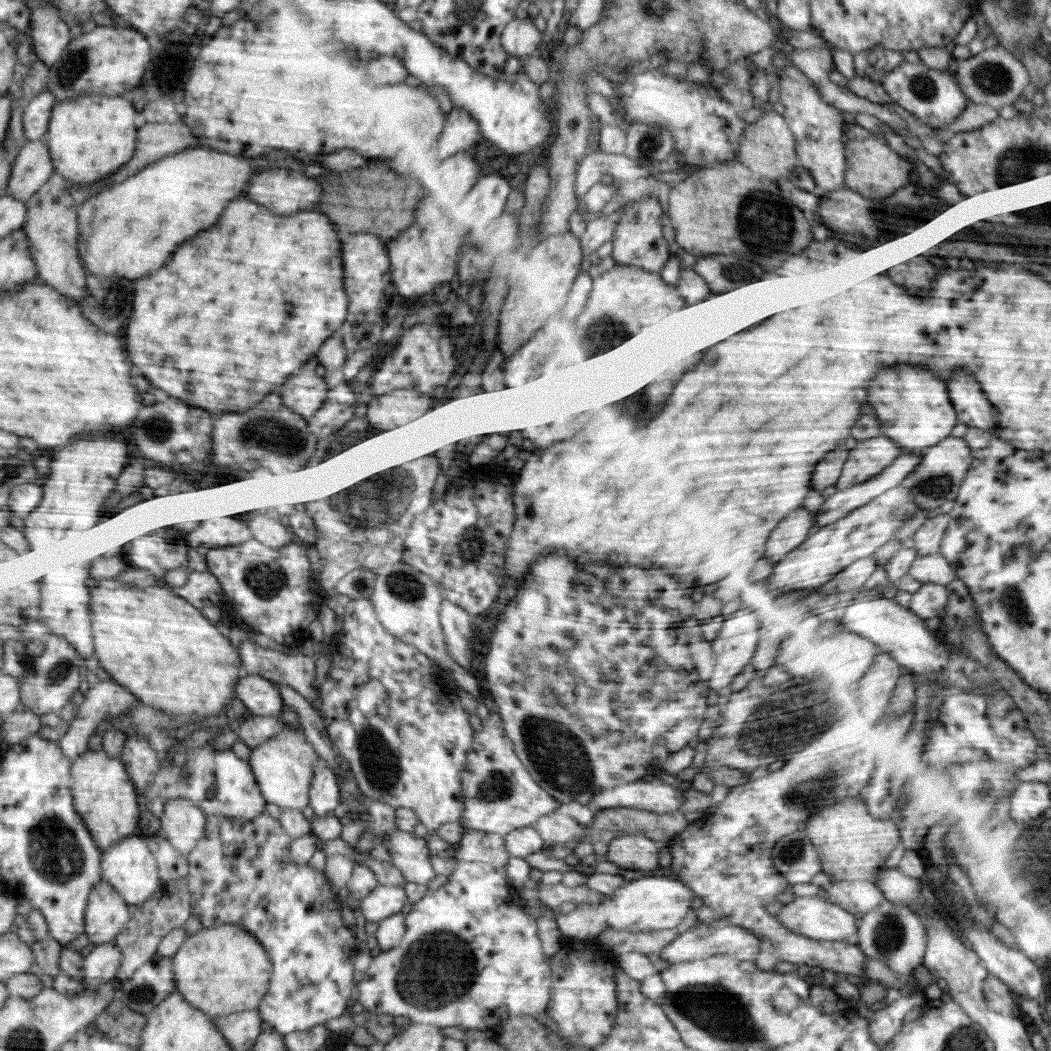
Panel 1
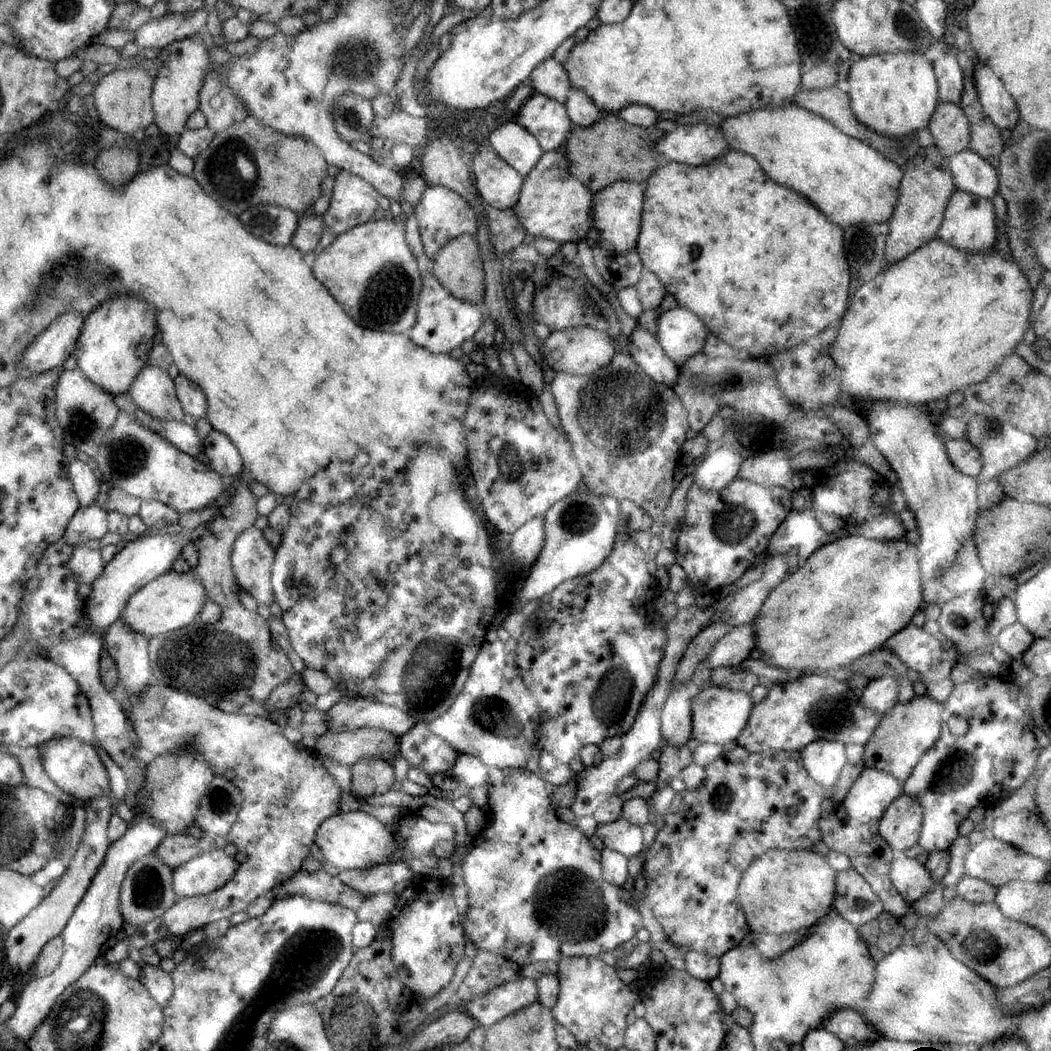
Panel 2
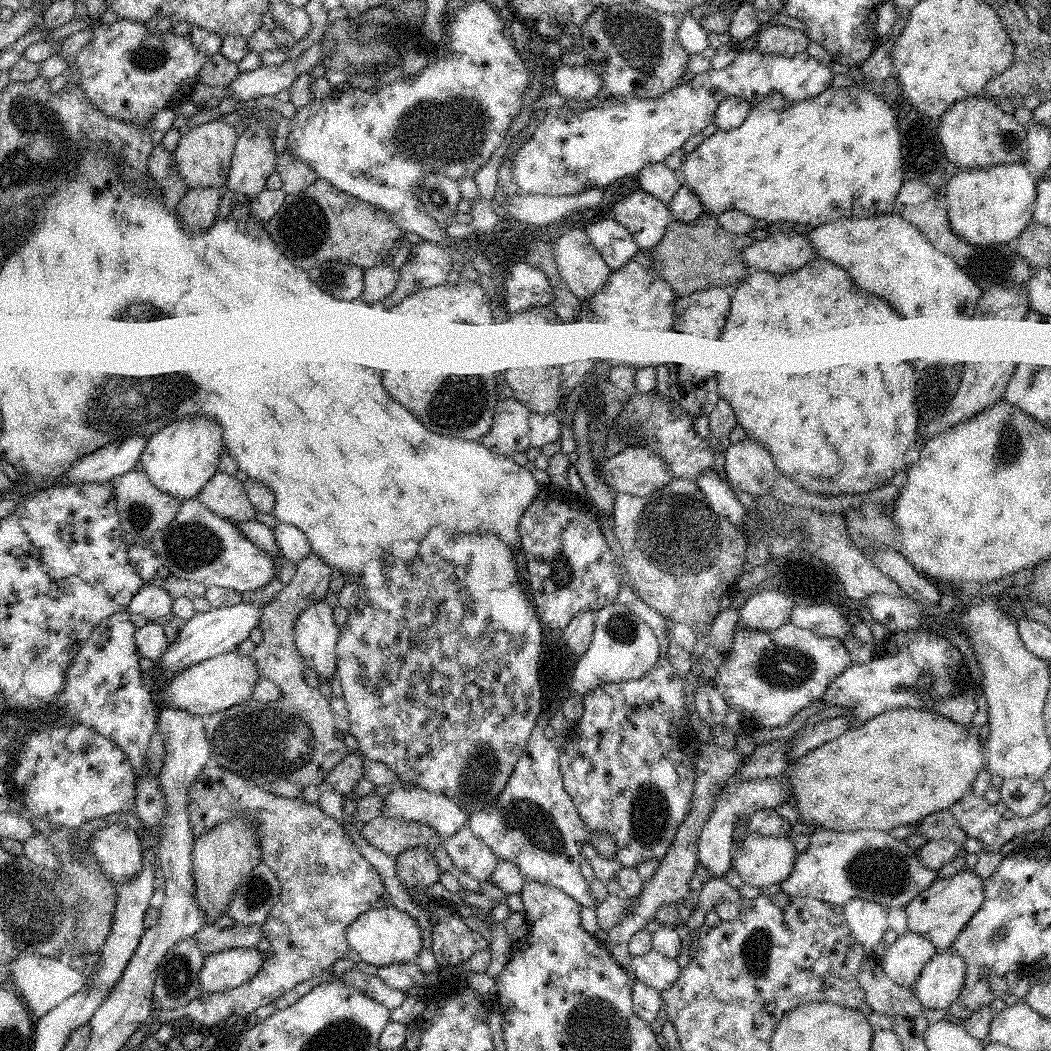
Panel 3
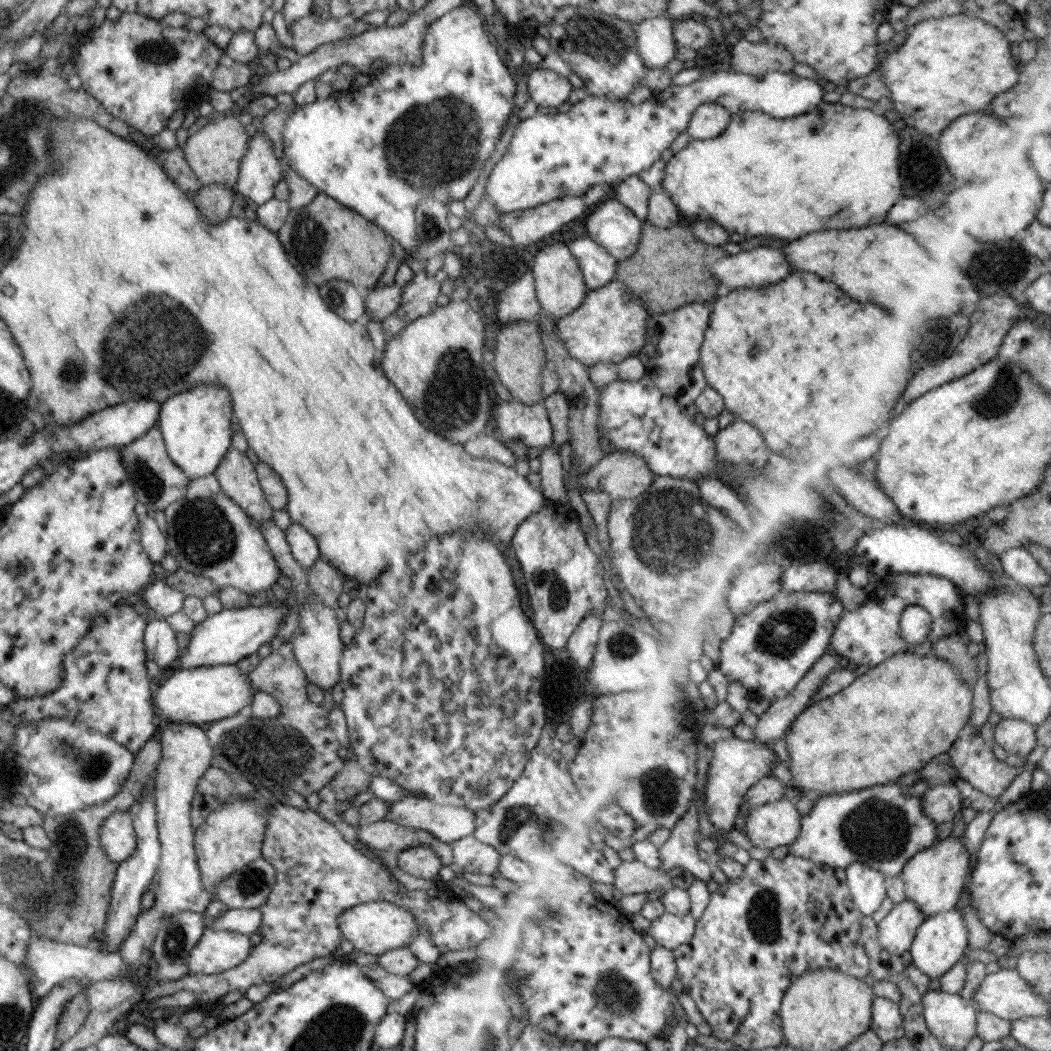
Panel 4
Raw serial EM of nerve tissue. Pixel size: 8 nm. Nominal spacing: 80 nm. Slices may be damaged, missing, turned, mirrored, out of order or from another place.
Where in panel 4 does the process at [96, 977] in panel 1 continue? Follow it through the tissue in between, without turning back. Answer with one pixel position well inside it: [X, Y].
[950, 1019]

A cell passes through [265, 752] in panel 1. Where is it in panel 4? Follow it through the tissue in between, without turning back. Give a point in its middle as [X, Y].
[779, 824]

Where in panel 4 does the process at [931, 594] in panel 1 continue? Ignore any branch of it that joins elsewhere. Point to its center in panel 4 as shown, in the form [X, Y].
[161, 647]

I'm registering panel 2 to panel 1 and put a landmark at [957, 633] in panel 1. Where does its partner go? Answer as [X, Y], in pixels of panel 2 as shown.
[50, 603]

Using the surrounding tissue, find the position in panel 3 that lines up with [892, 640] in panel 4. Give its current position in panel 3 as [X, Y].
[898, 699]

